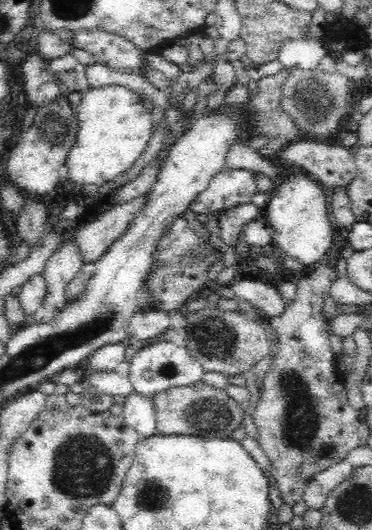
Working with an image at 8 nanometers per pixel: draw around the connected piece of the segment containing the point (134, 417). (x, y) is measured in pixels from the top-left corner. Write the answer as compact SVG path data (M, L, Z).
M132 391L123 403L123 419L142 439L156 435L157 418L154 399Z

